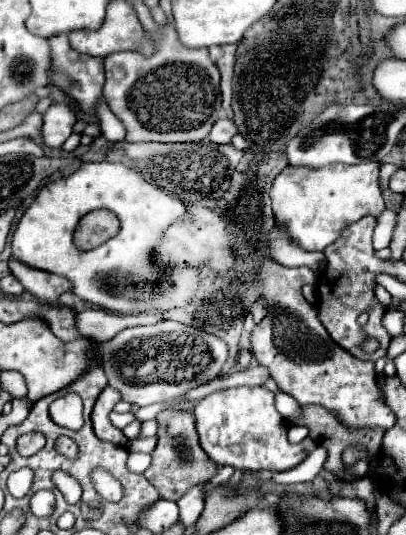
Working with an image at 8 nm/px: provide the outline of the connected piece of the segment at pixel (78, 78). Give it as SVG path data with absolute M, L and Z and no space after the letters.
M57 35L57 37L51 37L49 39L49 45L51 45L51 57L53 57L53 63L51 63L51 75L49 79L61 87L71 99L75 99L81 107L81 111L85 113L95 113L95 105L99 101L99 95L103 89L103 83L105 83L105 75L103 75L103 59L101 57L89 57L89 55L83 55L83 53L77 53L75 49L71 49L69 41L67 41L67 35Z

